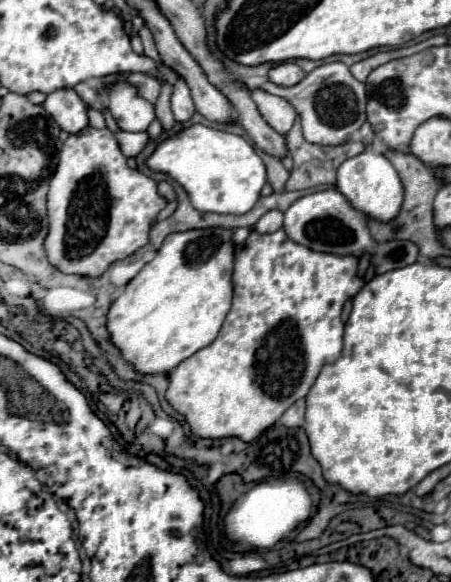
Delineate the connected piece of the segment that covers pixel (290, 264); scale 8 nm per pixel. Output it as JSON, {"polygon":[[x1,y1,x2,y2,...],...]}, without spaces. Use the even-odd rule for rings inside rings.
{"polygon":[[278,229,270,235,252,231,242,247,236,247,232,281,234,301,218,337,170,371,166,399,186,417,192,433,198,437,240,437,242,441,254,441,290,405,306,397,326,363,334,363,340,357,344,335,342,307,346,299,352,299,364,287,364,279,358,275,356,257,314,253,304,245,294,245,286,237,286,231]]}

